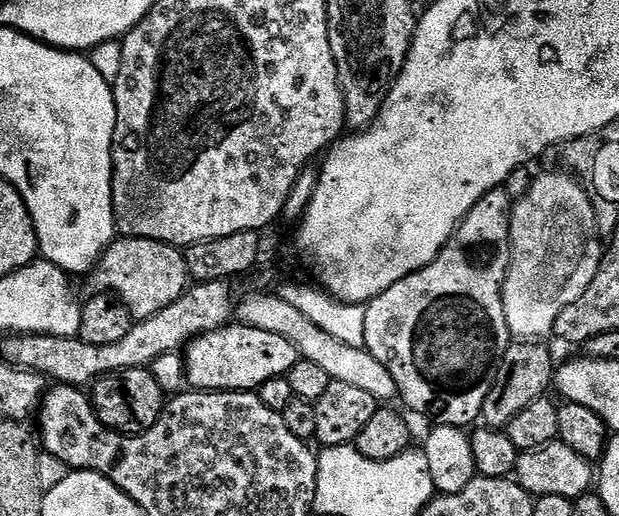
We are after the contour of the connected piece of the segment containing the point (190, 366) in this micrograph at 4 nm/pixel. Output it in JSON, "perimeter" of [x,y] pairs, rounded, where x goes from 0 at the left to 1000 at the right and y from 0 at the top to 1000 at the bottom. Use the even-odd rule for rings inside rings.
{"perimeter":[[[372,626],[305,663],[296,694],[299,736],[313,756],[375,762],[415,758],[433,736],[462,729],[480,705],[483,686],[457,649],[438,649],[438,641]]]}

